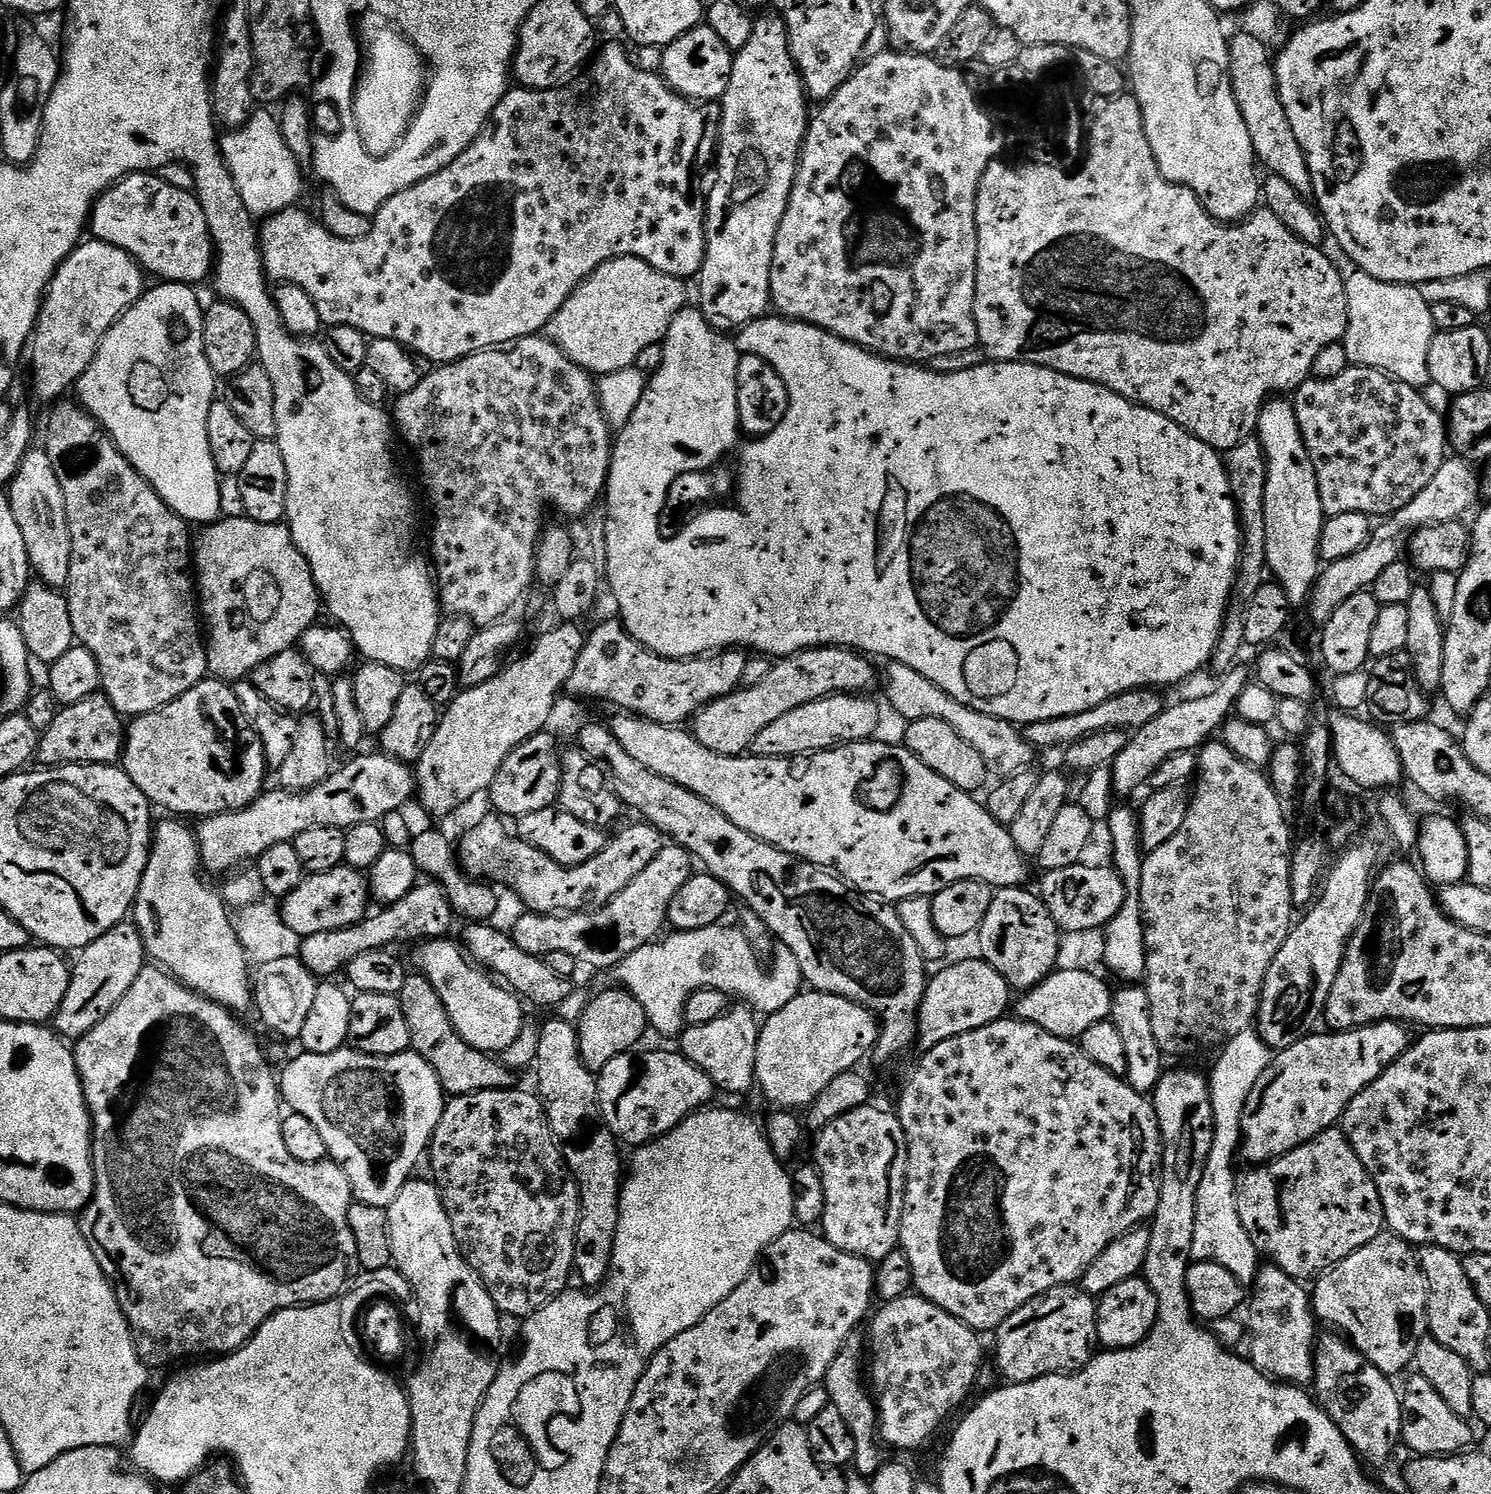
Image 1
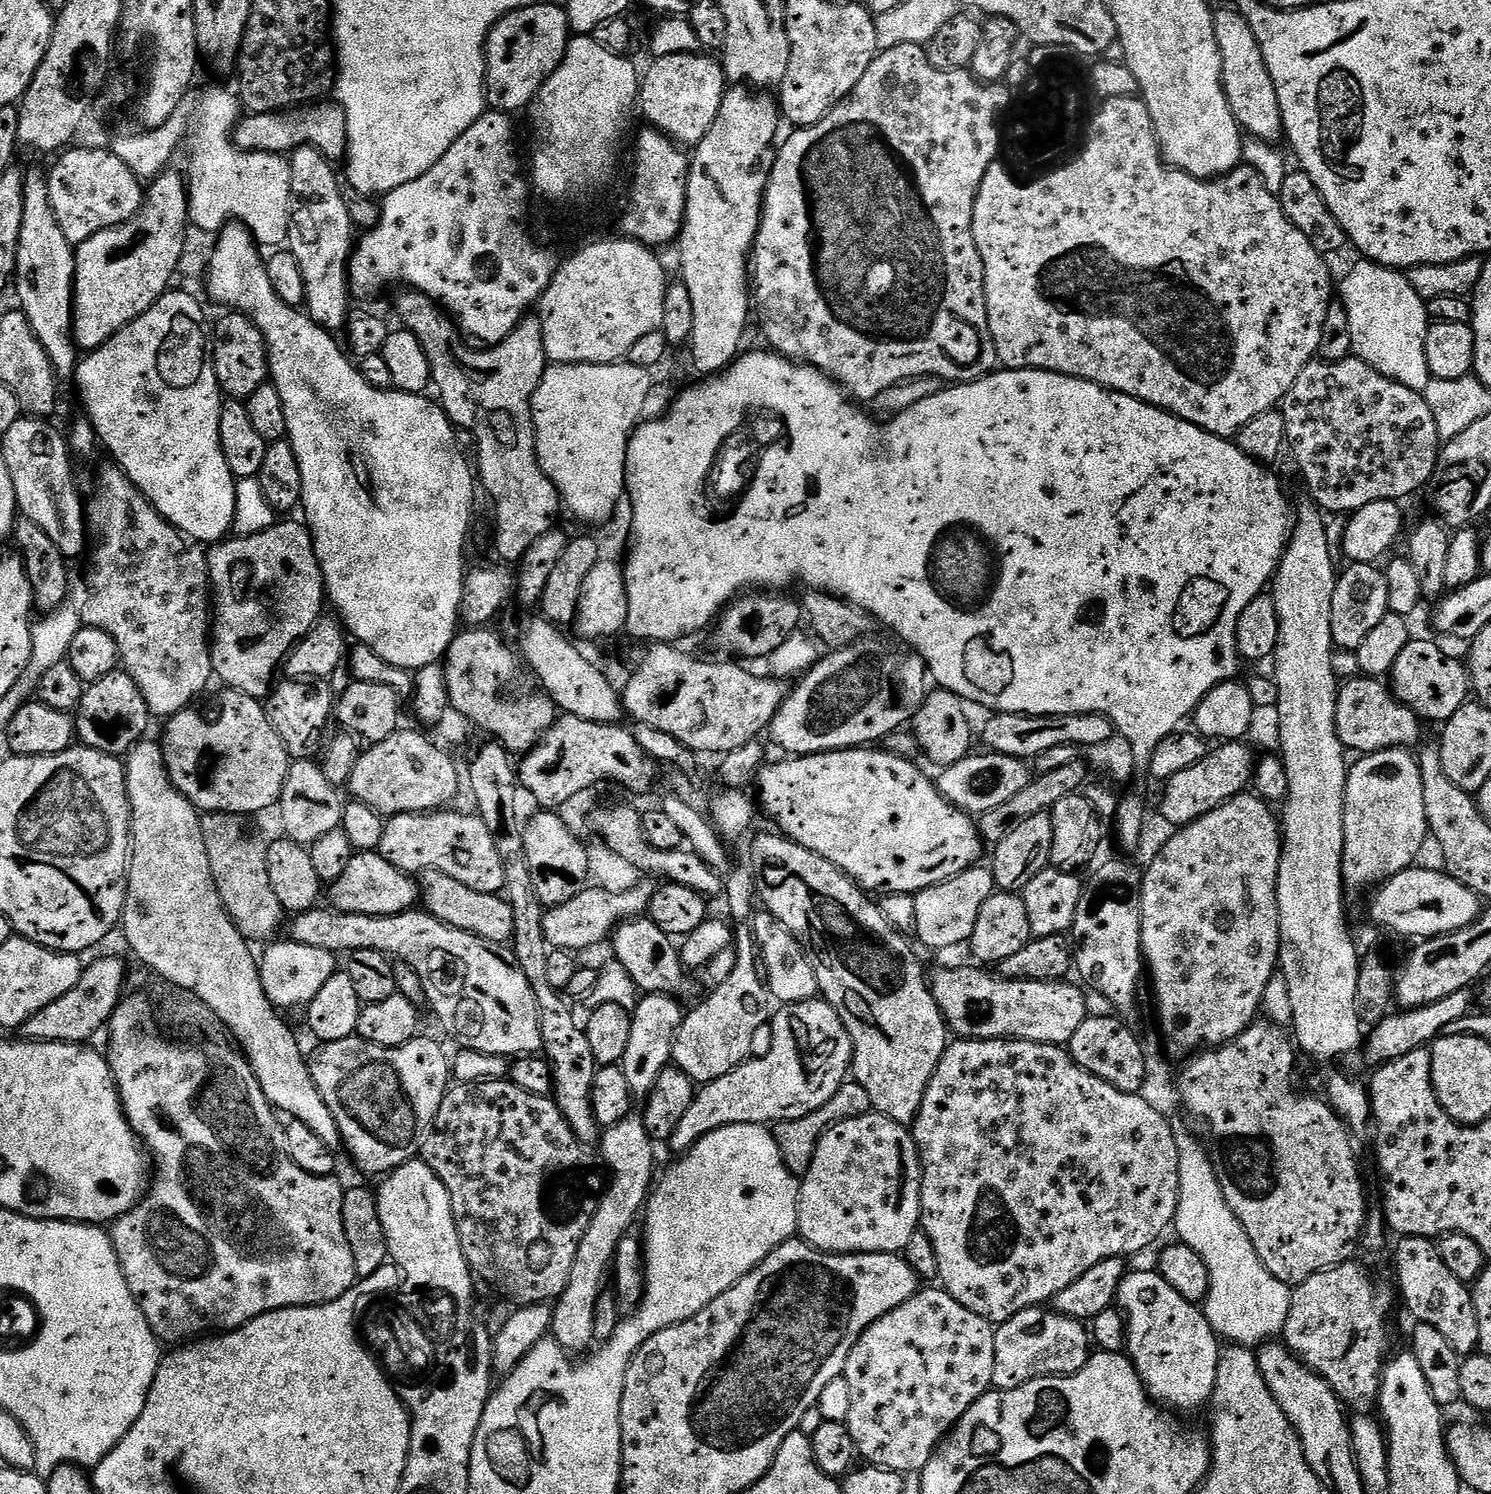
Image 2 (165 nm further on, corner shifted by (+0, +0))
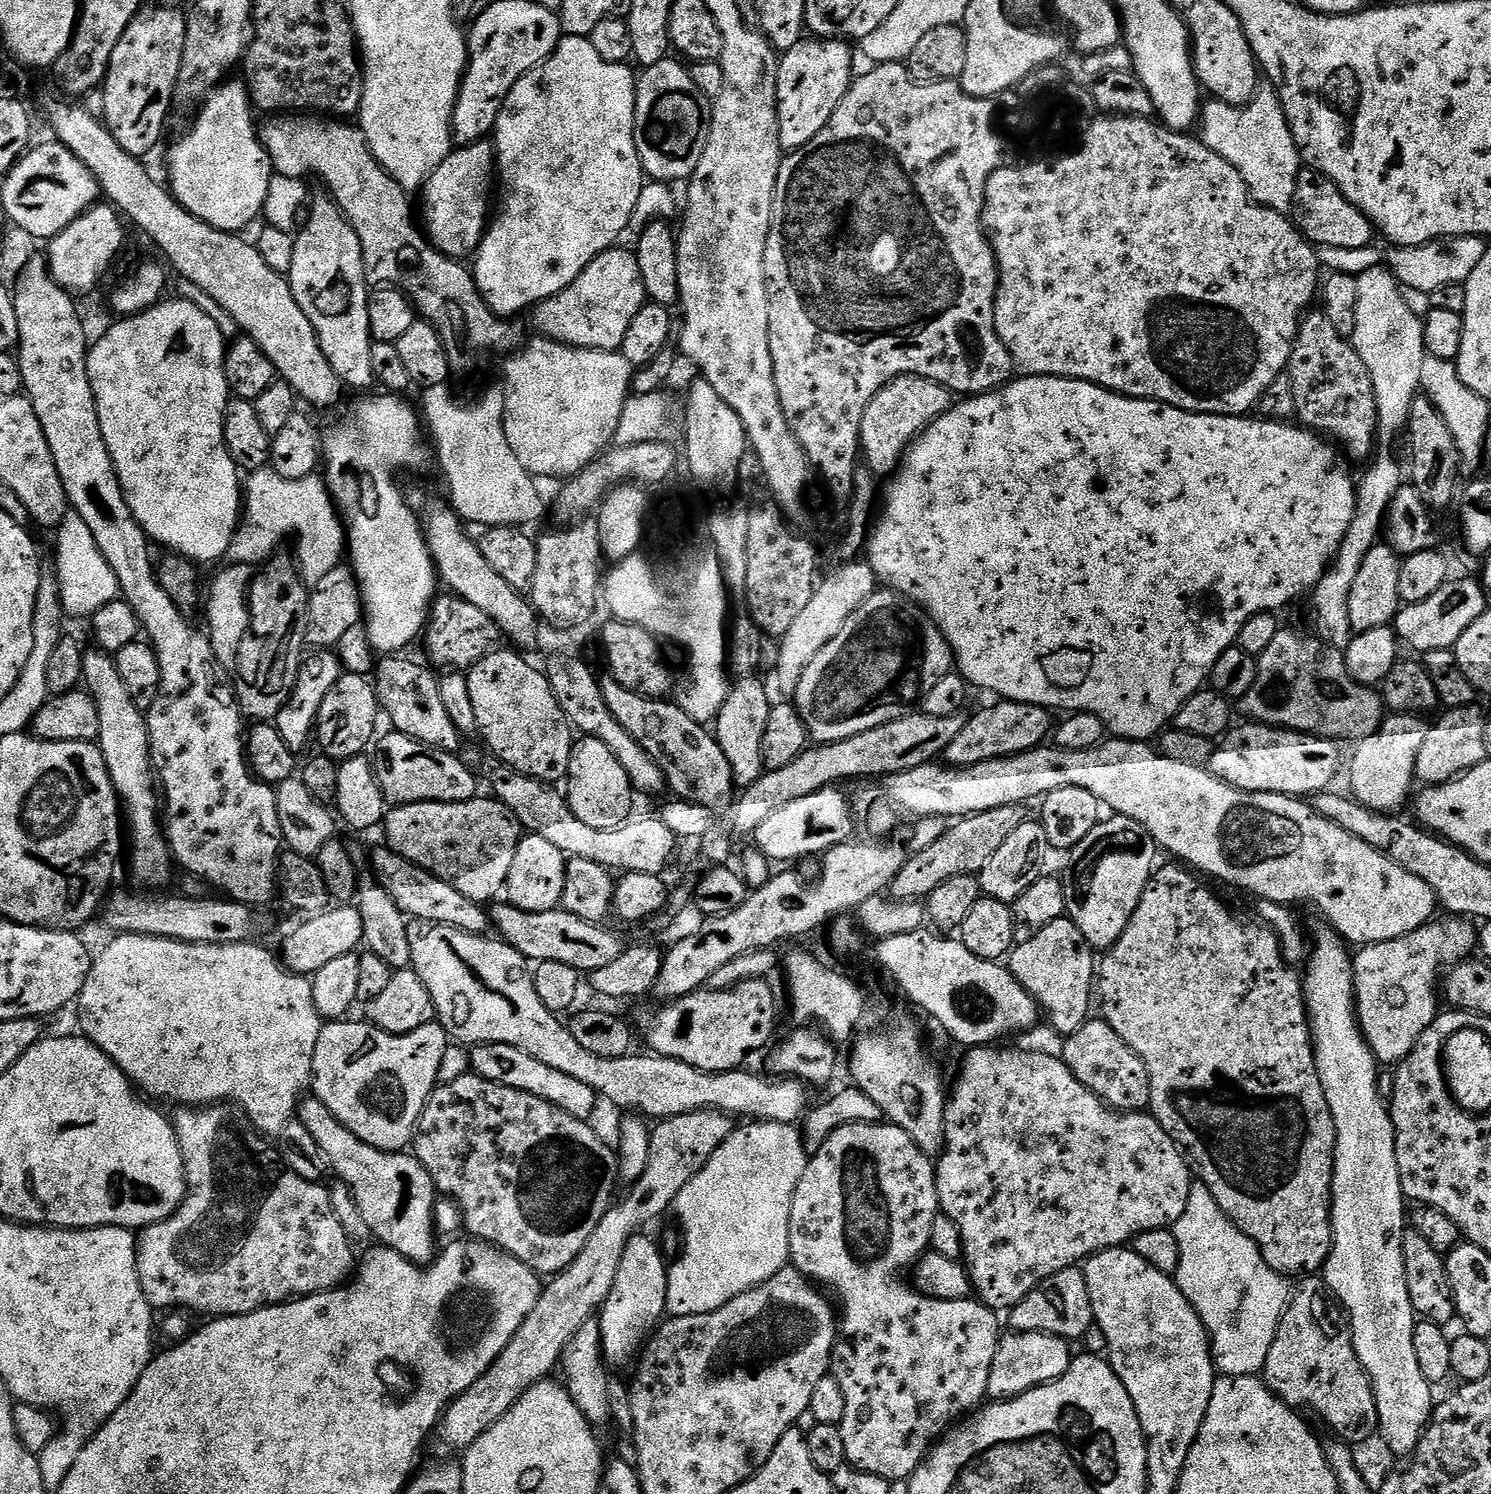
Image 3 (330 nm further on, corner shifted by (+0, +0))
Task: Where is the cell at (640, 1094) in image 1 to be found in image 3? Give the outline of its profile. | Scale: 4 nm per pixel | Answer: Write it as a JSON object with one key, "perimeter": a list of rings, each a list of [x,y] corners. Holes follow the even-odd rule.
{"perimeter":[[[477,1044],[471,1049],[472,1068],[475,1075],[502,1086],[510,1086],[514,1090],[522,1090],[526,1094],[534,1094],[579,1120],[591,1121],[592,1111],[598,1102],[597,1093],[590,1086],[578,1082],[578,1078],[570,1078],[570,1074],[562,1074],[562,1070],[554,1070],[554,1066],[546,1066],[546,1062],[538,1062],[526,1050],[518,1050],[505,1044]]]}

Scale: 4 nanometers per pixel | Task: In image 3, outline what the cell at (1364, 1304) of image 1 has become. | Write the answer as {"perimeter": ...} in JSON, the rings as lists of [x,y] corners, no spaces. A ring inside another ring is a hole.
{"perimeter":[[[1312,1288],[1302,1289],[1297,1296],[1295,1293],[1262,1376],[1268,1387],[1290,1407],[1297,1410],[1309,1408],[1340,1435],[1337,1437],[1341,1441],[1357,1446],[1377,1435],[1380,1427],[1378,1406],[1372,1379],[1358,1358],[1356,1347],[1350,1343],[1349,1333],[1340,1332],[1340,1327],[1346,1324],[1345,1313],[1325,1296],[1316,1296]]]}

